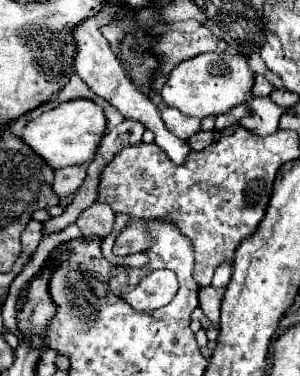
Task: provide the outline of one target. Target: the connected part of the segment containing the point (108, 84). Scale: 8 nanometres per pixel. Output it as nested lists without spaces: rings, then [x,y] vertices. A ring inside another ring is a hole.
[[[89,17],[85,21],[81,21],[73,31],[71,31],[73,39],[75,39],[75,57],[73,57],[73,69],[75,73],[89,85],[89,89],[99,95],[101,99],[105,99],[107,103],[111,103],[113,107],[119,109],[119,113],[123,117],[129,119],[137,119],[141,123],[145,123],[147,129],[151,129],[155,133],[155,143],[169,155],[169,159],[173,159],[173,163],[183,163],[187,153],[189,153],[189,145],[181,139],[177,139],[173,133],[167,131],[159,111],[155,109],[155,105],[151,103],[149,97],[145,97],[143,93],[137,91],[137,87],[131,83],[131,79],[127,77],[127,71],[121,67],[121,63],[117,61],[117,55],[113,53],[113,49],[109,47],[107,39],[101,35],[95,17]]]

